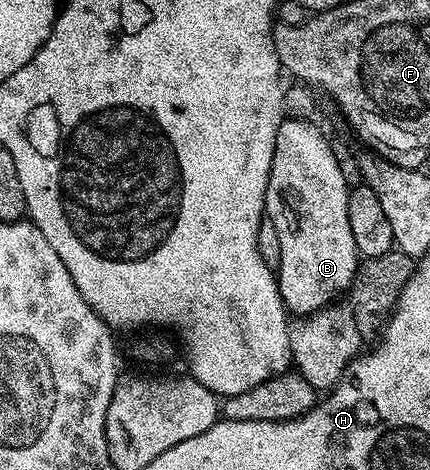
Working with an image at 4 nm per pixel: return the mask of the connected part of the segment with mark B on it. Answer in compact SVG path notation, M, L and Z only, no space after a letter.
M284 120L277 132L275 139L275 155L271 163L271 171L269 172L269 182L265 188L265 216L271 219L271 223L275 223L275 231L279 235L279 267L275 270L277 275L277 286L281 292L281 298L285 304L286 310L293 315L304 315L314 313L325 308L326 305L334 304L338 300L337 297L346 292L349 284L353 281L354 275L357 273L359 264L359 254L355 247L355 239L351 235L351 223L347 223L347 199L349 198L350 186L346 185L343 174L339 171L339 164L335 161L335 156L332 155L332 147L330 138L325 138L321 134L321 129L317 125L313 125L312 120L307 121L291 121Z

